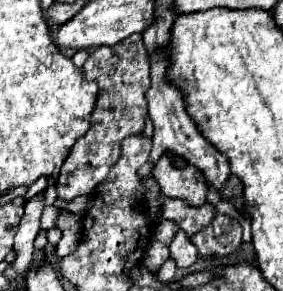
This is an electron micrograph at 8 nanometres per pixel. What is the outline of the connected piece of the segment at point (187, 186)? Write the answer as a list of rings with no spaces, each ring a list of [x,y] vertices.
[[[166,154],[160,158],[156,168],[152,170],[152,176],[156,178],[160,192],[168,198],[182,198],[188,202],[188,206],[204,206],[206,204],[206,192],[208,182],[200,170],[186,164],[186,168],[172,166],[172,158]]]

